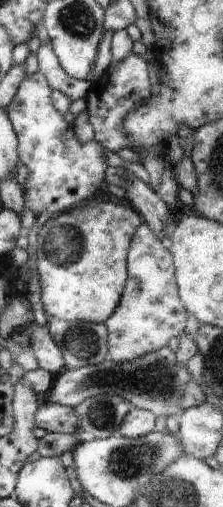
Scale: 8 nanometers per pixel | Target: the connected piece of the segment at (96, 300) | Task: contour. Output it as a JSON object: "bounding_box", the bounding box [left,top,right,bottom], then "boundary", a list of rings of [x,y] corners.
{"bounding_box":[35,201,140,324],"boundary":[[[91,201],[88,205],[80,205],[80,207],[72,207],[72,211],[64,211],[60,215],[52,216],[45,225],[43,225],[38,232],[38,246],[36,247],[35,263],[37,264],[37,271],[39,275],[40,283],[40,299],[45,311],[45,315],[50,318],[60,319],[65,322],[76,322],[77,320],[83,322],[94,322],[97,324],[104,324],[112,314],[115,313],[118,303],[120,303],[120,298],[122,297],[122,292],[124,291],[124,286],[127,277],[127,253],[132,243],[132,235],[136,233],[136,229],[140,227],[140,217],[134,209],[130,207],[124,207],[124,205],[116,205],[111,201]]]}

